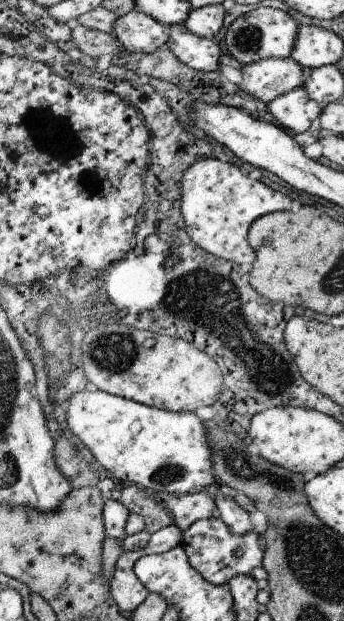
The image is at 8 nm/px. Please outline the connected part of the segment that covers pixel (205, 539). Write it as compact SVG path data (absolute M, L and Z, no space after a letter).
M210 517L208 519L195 521L188 530L183 533L183 539L180 545L183 547L190 565L206 581L209 581L214 585L222 585L227 584L234 575L250 575L250 577L253 577L253 569L263 567L262 558L264 555L264 549L262 549L258 543L262 536L263 535L256 533L256 531L250 531L250 533L244 533L244 535L232 533L230 527L228 527L222 519Z

